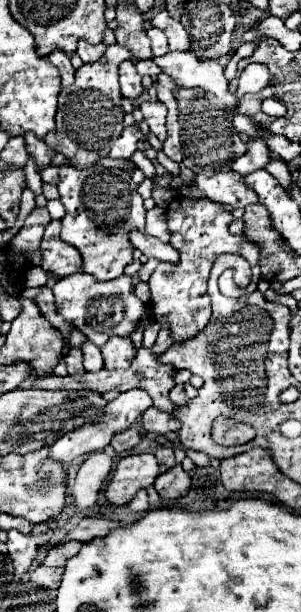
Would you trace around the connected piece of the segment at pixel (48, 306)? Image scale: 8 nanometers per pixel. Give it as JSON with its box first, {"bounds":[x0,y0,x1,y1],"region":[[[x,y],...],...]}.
{"bounds":[36,287,74,341],"region":[[[46,287],[46,289],[42,289],[42,291],[38,293],[36,305],[38,305],[38,309],[42,311],[42,315],[64,335],[64,341],[66,341],[68,335],[70,335],[70,331],[72,331],[74,327],[72,327],[70,323],[66,323],[66,321],[58,315],[56,305],[54,305],[54,295],[52,295],[52,289],[50,289],[50,287]]]}

